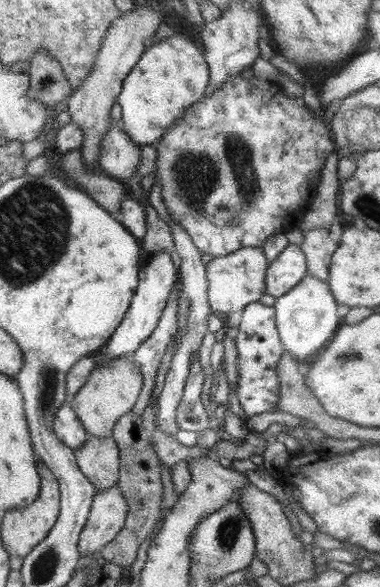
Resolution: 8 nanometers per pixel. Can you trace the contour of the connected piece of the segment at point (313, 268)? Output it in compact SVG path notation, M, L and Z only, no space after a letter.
M318 227L303 231L304 241L299 246L307 260L307 272L327 284L331 256L337 242L330 237L328 229Z

